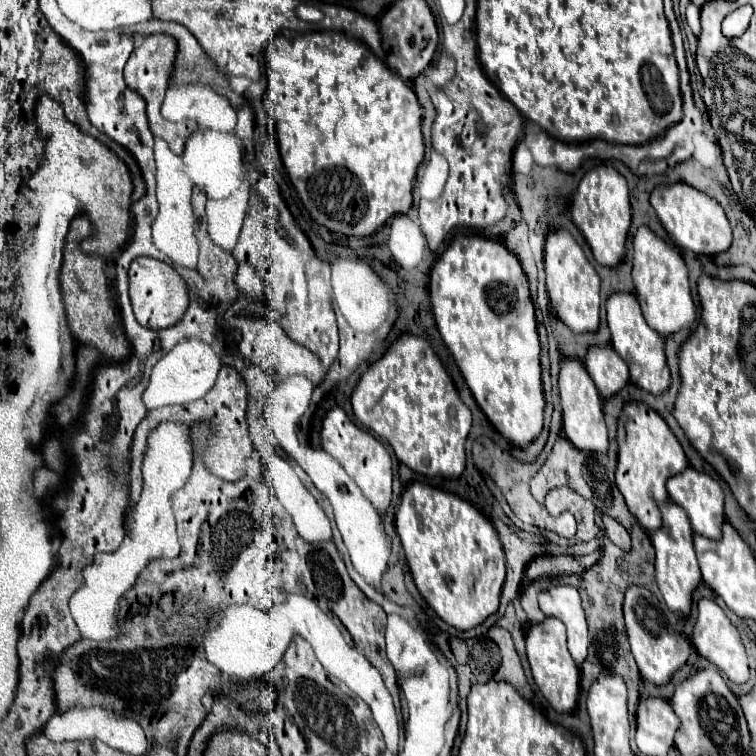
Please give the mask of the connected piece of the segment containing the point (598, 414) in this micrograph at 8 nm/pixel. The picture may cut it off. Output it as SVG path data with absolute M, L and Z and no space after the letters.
M564 359L560 367L560 403L564 409L562 429L566 433L566 439L580 451L596 451L596 453L608 453L608 429L604 423L604 411L602 411L602 399L598 395L598 389L594 387L594 381L590 379L586 367L582 361Z

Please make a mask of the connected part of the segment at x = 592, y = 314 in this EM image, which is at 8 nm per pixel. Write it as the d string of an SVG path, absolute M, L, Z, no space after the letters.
M560 229L548 235L546 249L544 249L544 263L546 263L546 287L550 307L554 309L556 317L570 327L574 333L588 333L598 331L600 323L600 279L594 267L588 263L582 247L574 241L574 237Z

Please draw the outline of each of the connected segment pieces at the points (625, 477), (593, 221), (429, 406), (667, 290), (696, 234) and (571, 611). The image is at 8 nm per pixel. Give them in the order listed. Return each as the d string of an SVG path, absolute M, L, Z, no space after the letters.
M626 403L622 409L622 419L626 435L618 435L616 483L638 523L646 531L656 531L662 527L660 503L668 501L666 479L682 473L688 467L688 461L666 421L644 403Z
M598 165L582 177L572 201L572 221L582 231L586 243L594 253L594 259L600 265L616 267L624 259L630 217L632 211L628 201L628 185L626 179L614 167Z
M402 333L388 347L388 351L380 359L372 361L362 373L352 393L352 407L356 419L374 435L384 437L394 449L398 461L408 465L412 471L428 477L460 477L464 471L464 445L472 425L472 415L470 409L460 401L454 381L426 339L412 333Z
M640 227L634 235L634 267L632 277L636 283L636 297L640 301L646 323L660 335L672 335L680 329L688 329L696 319L696 307L690 293L688 269L680 251L652 233L648 227Z
M674 183L674 185L656 187L652 191L650 201L660 223L664 225L664 229L680 249L692 251L696 255L718 255L732 245L732 229L726 215L722 207L706 193L686 183Z
M556 585L548 591L542 591L540 609L546 617L556 617L566 625L568 649L574 661L582 665L588 651L588 623L578 589L570 585Z

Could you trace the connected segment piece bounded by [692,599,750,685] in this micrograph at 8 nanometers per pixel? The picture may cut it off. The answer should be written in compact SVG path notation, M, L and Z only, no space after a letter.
M702 599L698 603L698 619L694 625L692 643L698 649L698 653L702 657L706 657L710 663L714 663L732 683L742 685L750 679L750 665L748 665L748 657L746 657L746 649L744 649L744 643L740 639L740 633L730 623L726 613L712 599Z

